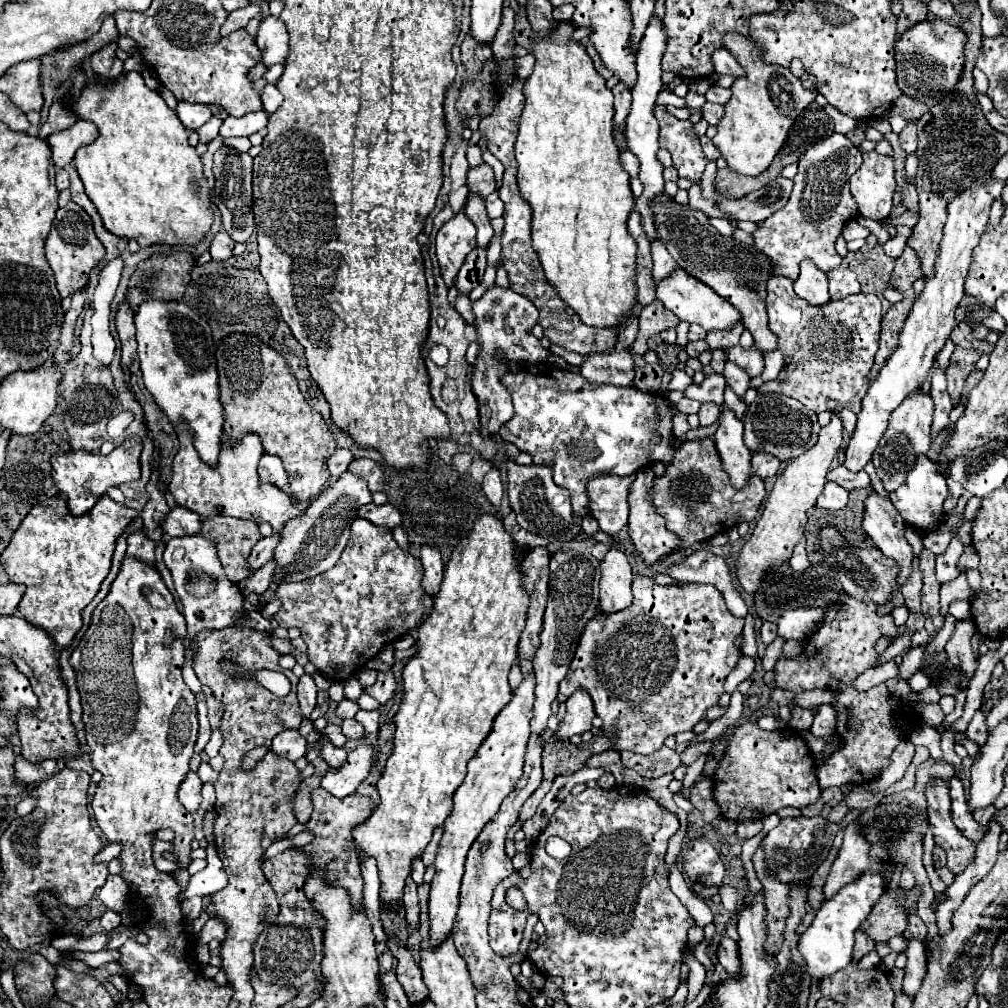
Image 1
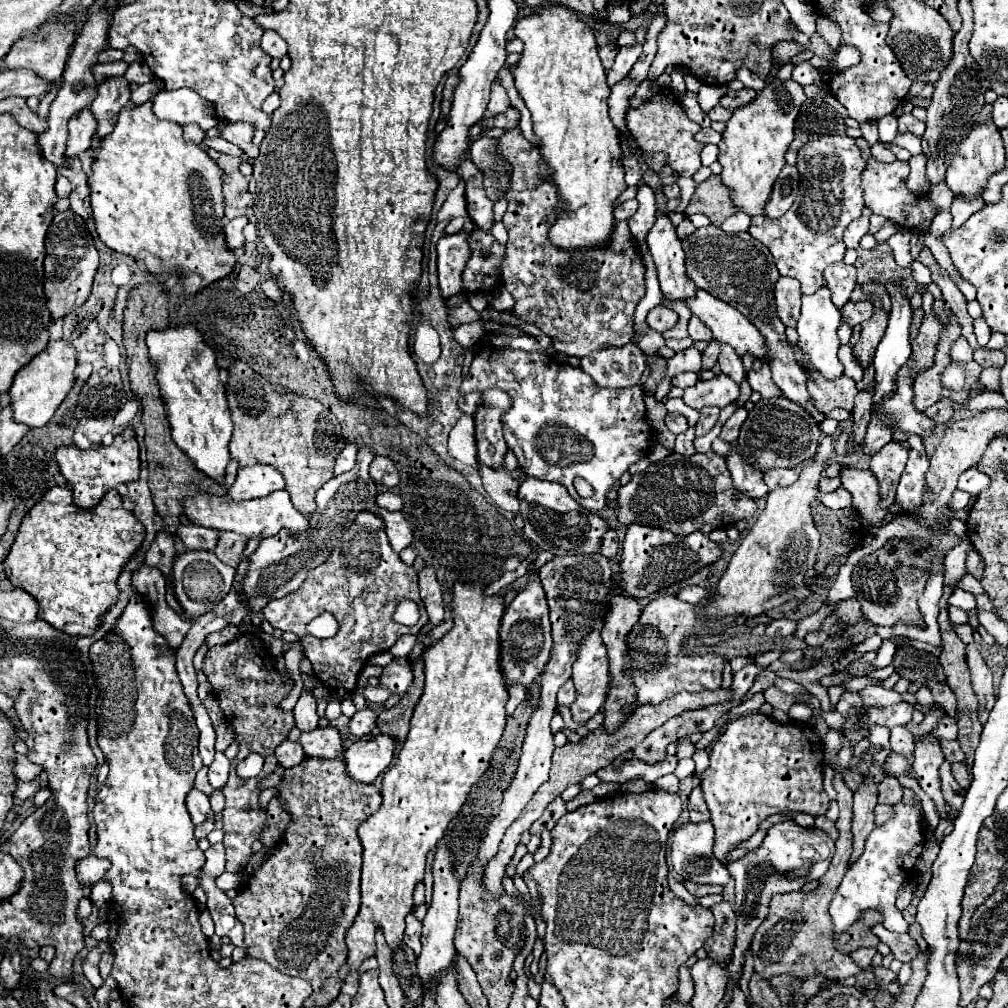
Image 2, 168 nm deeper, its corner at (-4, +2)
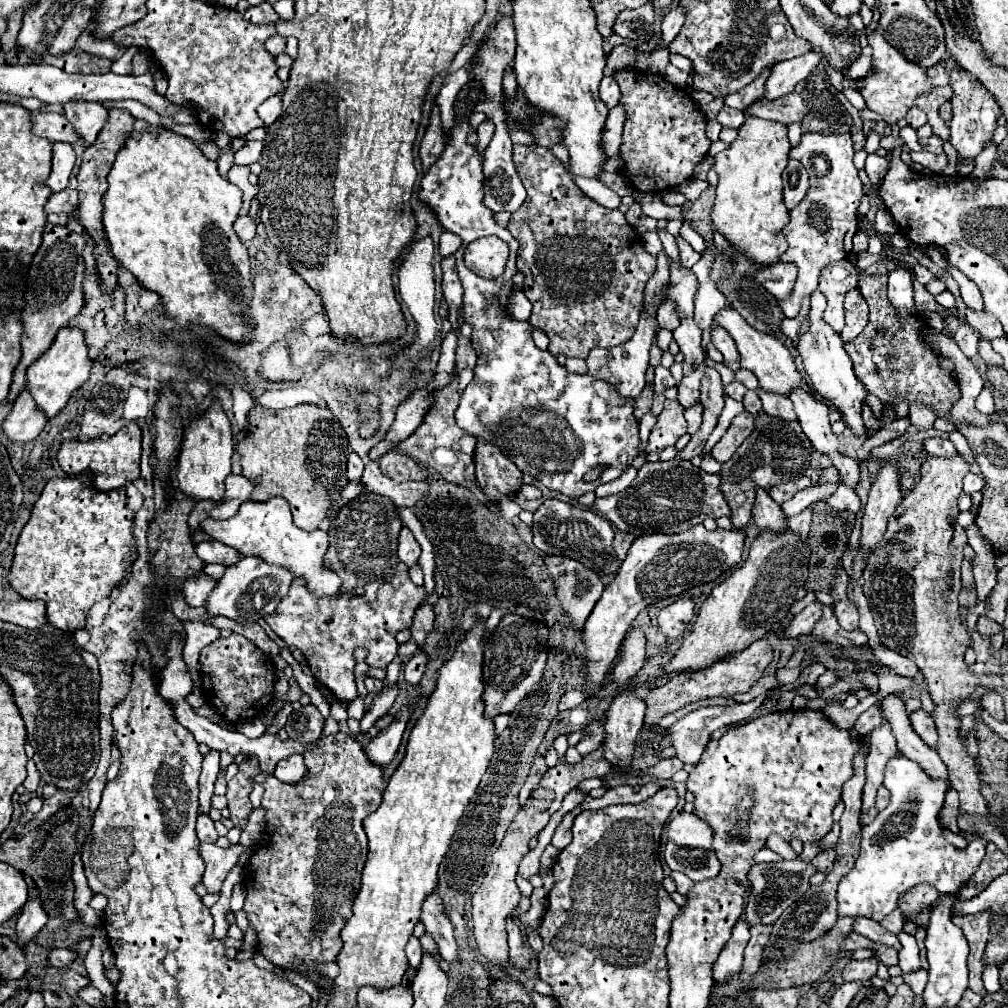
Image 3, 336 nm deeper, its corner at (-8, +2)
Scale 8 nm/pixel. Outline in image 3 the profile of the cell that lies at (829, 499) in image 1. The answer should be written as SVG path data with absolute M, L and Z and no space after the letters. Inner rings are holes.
M839 486L837 488L837 492L827 500L827 506L829 508L833 508L833 510L837 510L837 512L859 512L859 508L861 508L861 500L859 500L859 496L855 494L855 490L851 490L851 488L847 488L847 486Z

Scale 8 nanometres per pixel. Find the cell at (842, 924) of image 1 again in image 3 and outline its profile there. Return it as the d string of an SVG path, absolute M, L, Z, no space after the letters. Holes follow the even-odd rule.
M895 756L889 760L883 786L891 792L891 802L871 824L863 826L861 854L853 870L839 882L839 916L885 918L897 908L899 896L921 882L935 884L937 890L957 892L985 856L985 838L975 838L965 850L957 850L943 840L937 816L945 800L947 784L931 780L915 762L907 760L907 756Z

